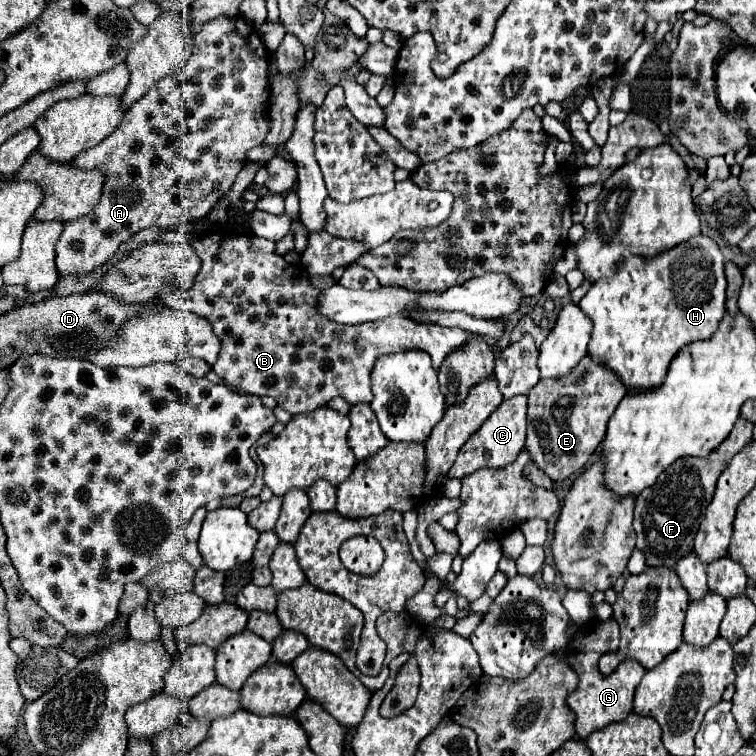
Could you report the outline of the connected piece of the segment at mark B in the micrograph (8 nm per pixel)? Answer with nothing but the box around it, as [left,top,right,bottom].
[160,236,470,414]

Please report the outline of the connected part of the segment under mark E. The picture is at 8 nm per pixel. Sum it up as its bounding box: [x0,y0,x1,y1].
[526,354,626,480]

